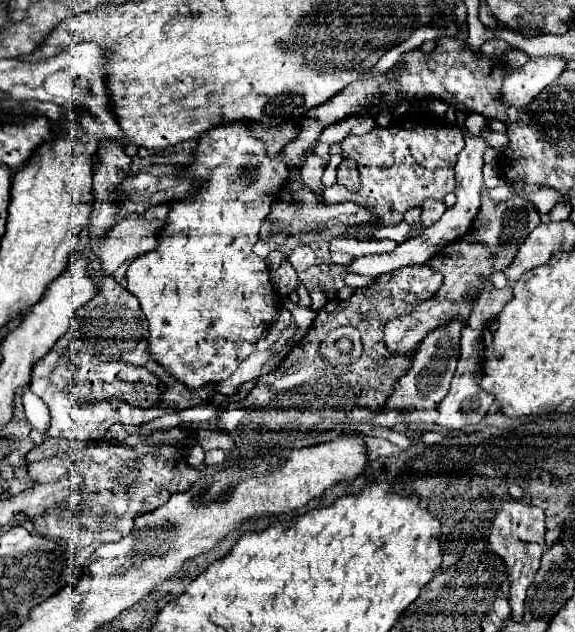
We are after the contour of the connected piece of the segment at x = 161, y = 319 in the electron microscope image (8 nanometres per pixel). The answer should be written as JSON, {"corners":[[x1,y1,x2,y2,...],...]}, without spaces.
{"corners":[[245,120,207,130,197,144,195,160,179,168,181,180,193,184,193,196,169,202,165,228,157,234,157,250,141,254,129,264,127,290,139,298,149,322,149,352,177,380,189,388,227,380,237,366,253,352,239,350,241,344,255,344,275,322,281,300,271,286,269,266,251,248,259,240,259,230,271,204,289,182,289,166,267,156,265,142,259,140]]}

